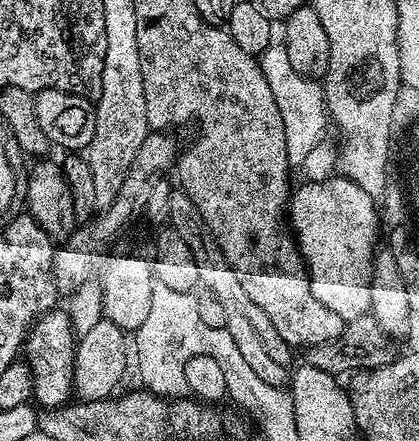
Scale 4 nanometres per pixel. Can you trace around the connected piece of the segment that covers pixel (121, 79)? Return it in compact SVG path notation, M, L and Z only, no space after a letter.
M124 18L120 24L106 28L108 46L104 54L102 71L102 92L96 97L96 130L88 149L88 159L92 166L92 178L96 189L98 208L105 210L120 194L132 158L144 142L150 128L148 114L144 110L144 82L140 70L140 54L136 42L136 18Z

